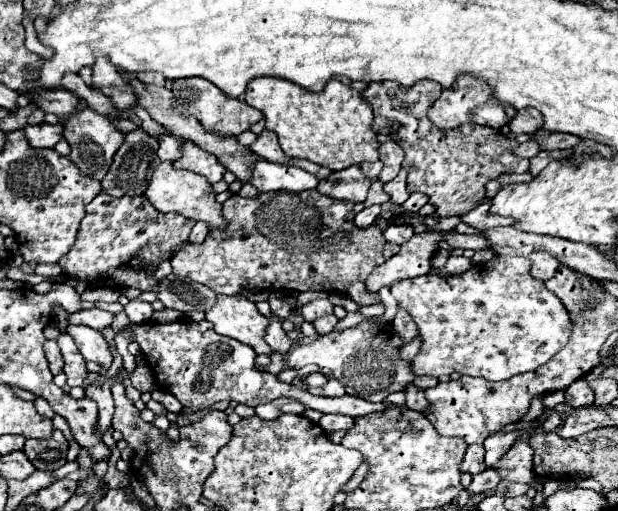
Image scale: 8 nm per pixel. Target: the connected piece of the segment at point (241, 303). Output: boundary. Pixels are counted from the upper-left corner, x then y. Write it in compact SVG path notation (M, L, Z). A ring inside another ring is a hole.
M218 295L214 307L206 311L206 319L214 323L214 331L232 337L240 343L254 347L256 353L270 355L268 343L264 341L264 329L268 319L262 317L252 301L242 295Z

